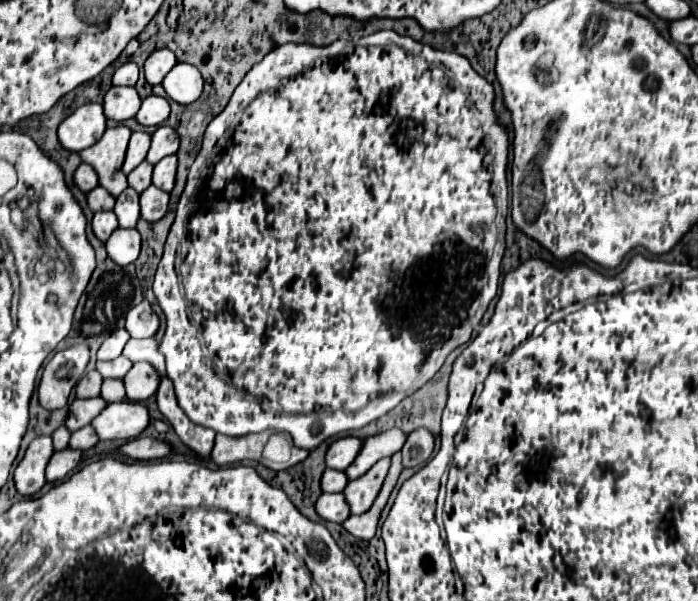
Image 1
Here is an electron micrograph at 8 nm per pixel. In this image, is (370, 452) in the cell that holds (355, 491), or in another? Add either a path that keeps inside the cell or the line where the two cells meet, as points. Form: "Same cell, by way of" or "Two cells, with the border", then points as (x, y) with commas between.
Two cells, with the border (349, 481), (356, 480), (356, 478), (366, 474), (378, 460), (391, 457)

